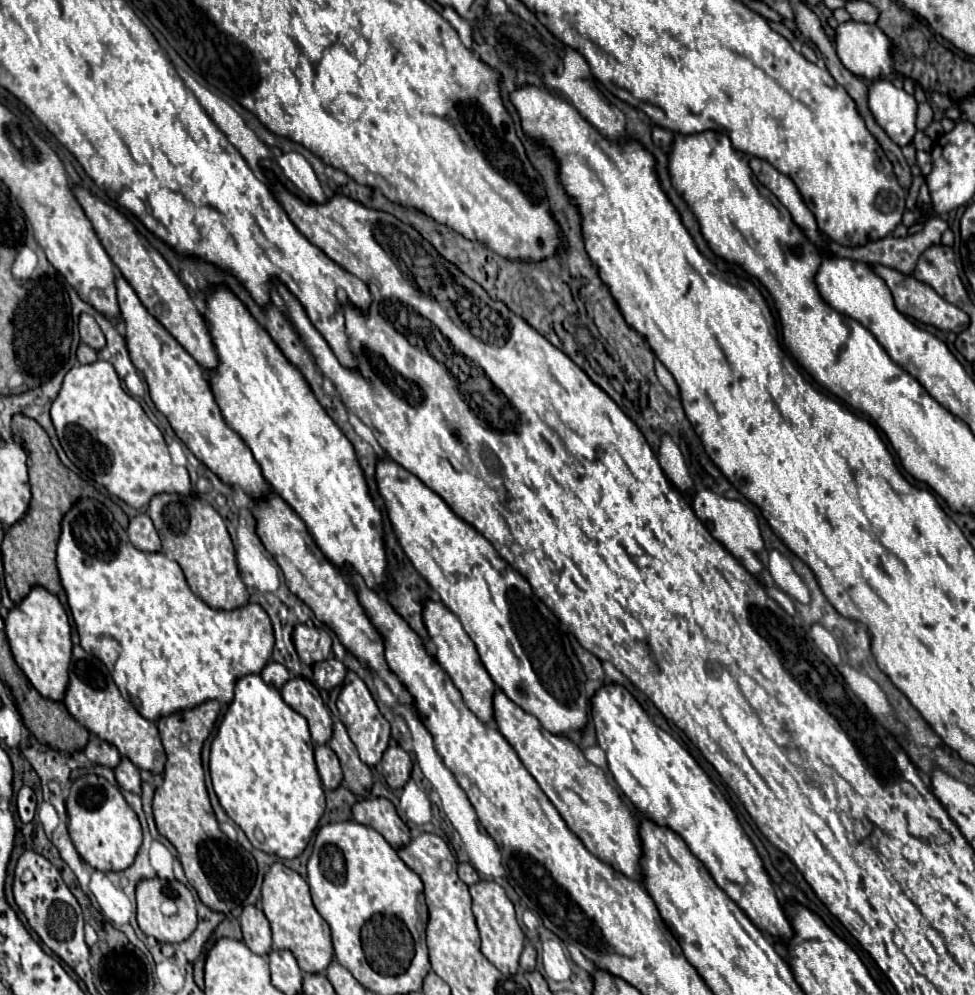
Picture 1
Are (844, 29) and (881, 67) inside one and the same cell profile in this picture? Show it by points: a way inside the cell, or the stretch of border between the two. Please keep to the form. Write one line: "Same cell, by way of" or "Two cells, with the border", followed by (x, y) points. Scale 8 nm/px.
Same cell, by way of (871, 44)

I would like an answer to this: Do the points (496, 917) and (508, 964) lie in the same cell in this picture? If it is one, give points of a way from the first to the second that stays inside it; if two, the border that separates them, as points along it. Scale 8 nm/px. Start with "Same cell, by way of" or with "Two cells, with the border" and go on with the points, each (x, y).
Same cell, by way of (494, 924), (500, 933), (497, 944), (501, 960)

